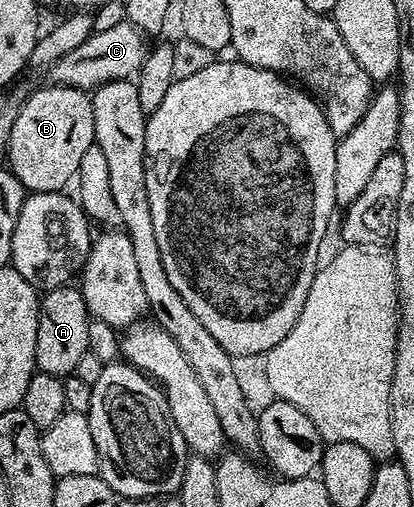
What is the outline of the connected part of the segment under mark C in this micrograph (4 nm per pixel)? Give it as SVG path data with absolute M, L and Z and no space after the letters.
M126 21L109 29L95 31L82 45L77 45L77 49L73 49L71 53L65 53L61 61L49 68L50 82L61 87L77 87L81 91L91 93L107 82L130 80L138 76L147 56L149 47L143 42L143 32Z

